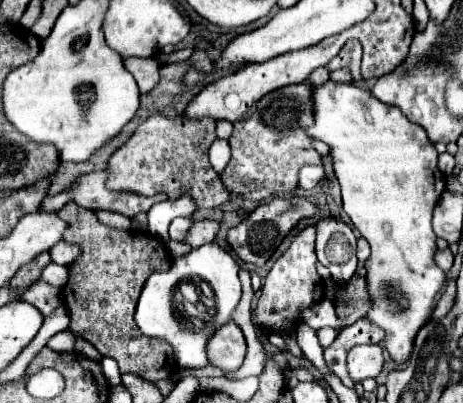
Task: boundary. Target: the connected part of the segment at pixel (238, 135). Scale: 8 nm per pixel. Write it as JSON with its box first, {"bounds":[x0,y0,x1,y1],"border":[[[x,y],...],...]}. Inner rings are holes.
{"bounds":[220,83,320,199],"border":[[[310,83],[286,85],[282,89],[270,91],[264,95],[256,111],[242,121],[234,123],[232,137],[228,139],[232,147],[232,159],[220,175],[224,185],[234,195],[244,195],[248,199],[268,199],[276,193],[286,195],[298,183],[298,169],[306,163],[320,165],[320,155],[312,147],[310,135],[306,129],[314,123],[314,105],[312,105]]]}

